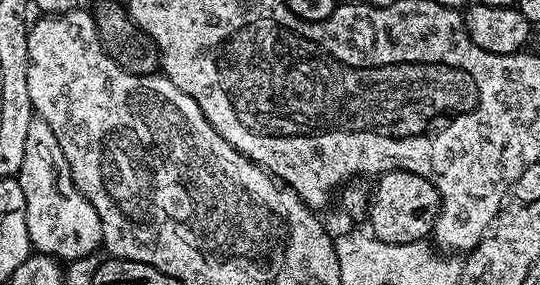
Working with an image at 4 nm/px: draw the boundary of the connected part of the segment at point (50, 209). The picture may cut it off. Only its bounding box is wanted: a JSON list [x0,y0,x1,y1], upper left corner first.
[17,119,102,263]

